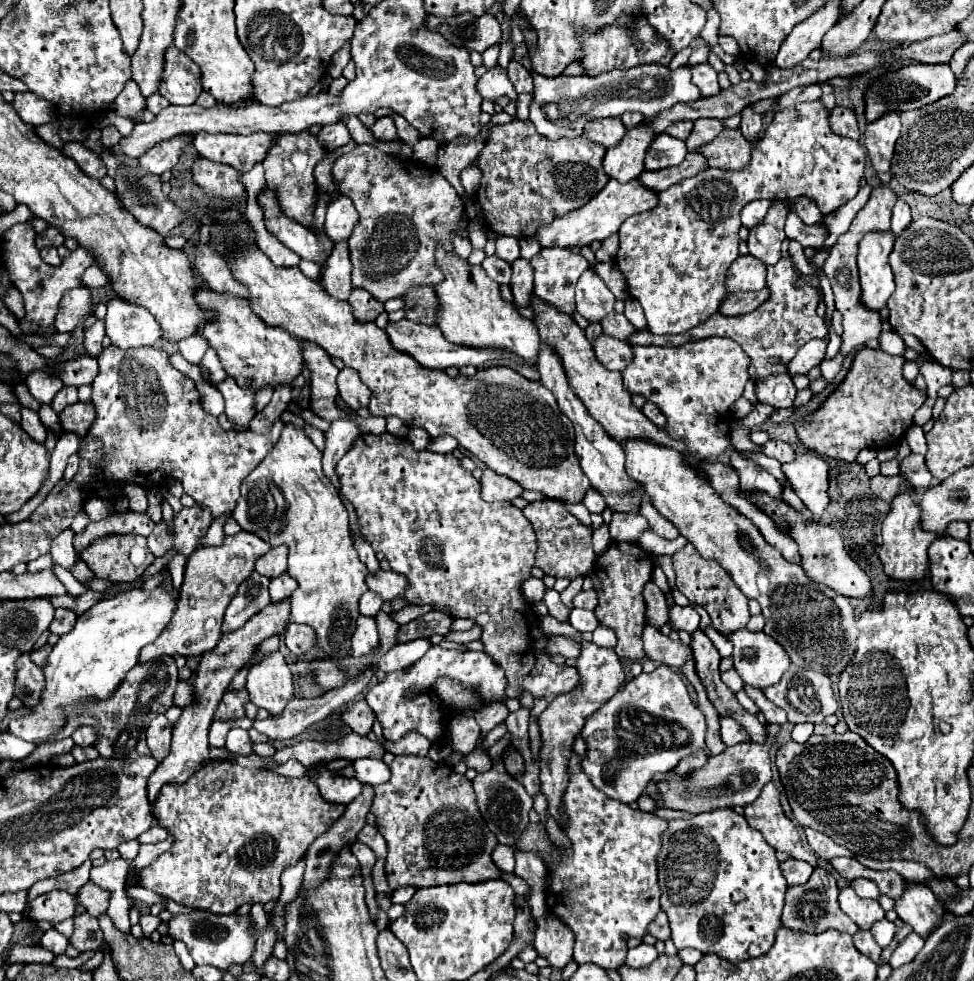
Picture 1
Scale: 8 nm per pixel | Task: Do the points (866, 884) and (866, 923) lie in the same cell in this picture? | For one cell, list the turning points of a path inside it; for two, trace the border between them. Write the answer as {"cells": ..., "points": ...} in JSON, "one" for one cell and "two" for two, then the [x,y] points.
{"cells":"two","points":[[849,886],[852,887],[852,889],[854,889],[854,891],[860,897],[878,900]]}

